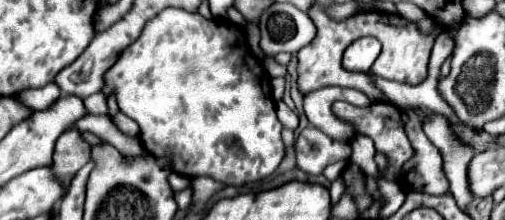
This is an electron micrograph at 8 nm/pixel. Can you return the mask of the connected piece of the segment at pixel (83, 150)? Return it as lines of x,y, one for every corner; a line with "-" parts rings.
77,129
65,131
57,139
55,153
53,153
53,165
51,165
59,181
67,185
87,161
91,161
91,145
81,139
81,133

